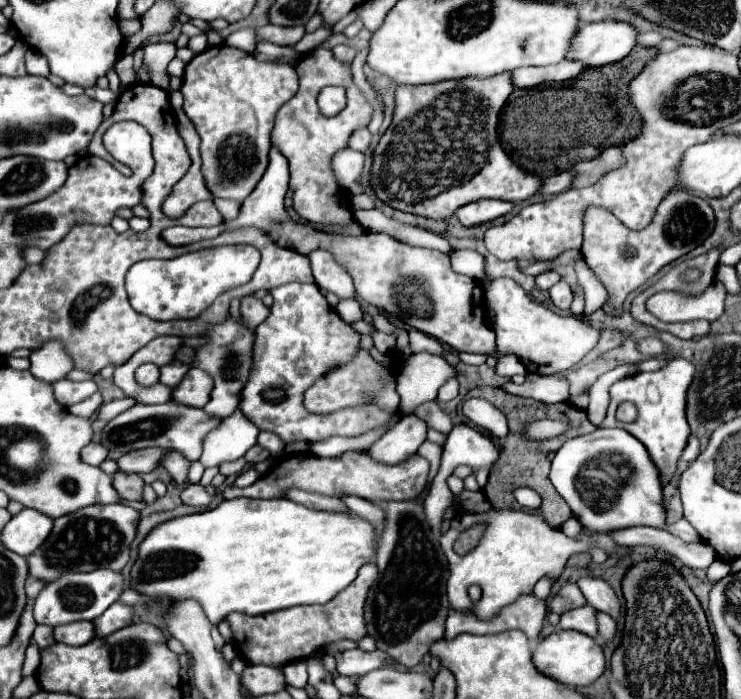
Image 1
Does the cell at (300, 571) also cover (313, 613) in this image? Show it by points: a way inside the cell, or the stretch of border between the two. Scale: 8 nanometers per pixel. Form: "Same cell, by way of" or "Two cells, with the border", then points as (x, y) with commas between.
Two cells, with the border (257, 616), (288, 609), (292, 606), (327, 604), (356, 579), (358, 572)

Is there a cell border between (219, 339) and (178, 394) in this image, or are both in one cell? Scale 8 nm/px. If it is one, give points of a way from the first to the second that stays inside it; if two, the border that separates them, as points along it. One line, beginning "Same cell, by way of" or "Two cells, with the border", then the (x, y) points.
Two cells, with the border (191, 367), (200, 367), (213, 378), (213, 390), (210, 394), (210, 401), (203, 408)

